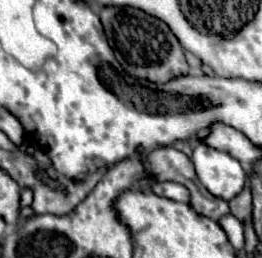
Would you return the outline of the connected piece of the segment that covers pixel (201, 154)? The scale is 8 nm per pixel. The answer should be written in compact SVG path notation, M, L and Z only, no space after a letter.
M196 144L192 162L206 190L226 202L236 198L246 184L246 172L228 152L220 152L206 144Z

